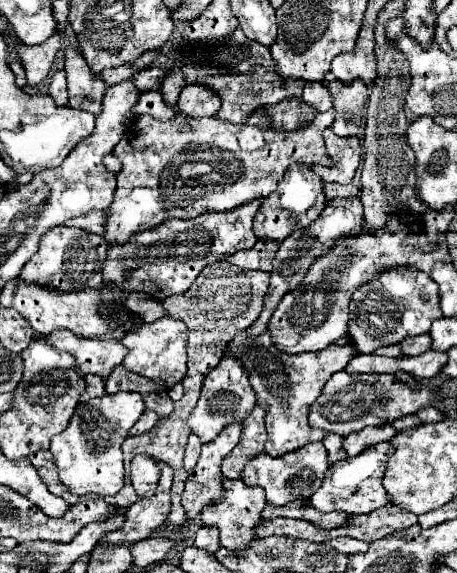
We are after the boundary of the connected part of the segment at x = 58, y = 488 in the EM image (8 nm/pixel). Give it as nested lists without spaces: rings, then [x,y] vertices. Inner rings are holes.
[[[49,451],[45,453],[33,453],[29,455],[29,461],[33,463],[33,467],[37,469],[39,477],[45,481],[47,489],[53,493],[53,495],[59,495],[67,501],[67,505],[73,505],[75,503],[75,495],[73,493],[67,493],[65,485],[59,481],[59,475],[57,475],[57,467],[53,463],[53,455]]]

